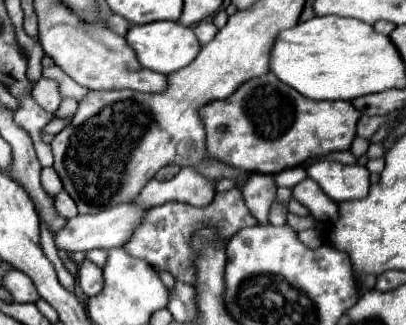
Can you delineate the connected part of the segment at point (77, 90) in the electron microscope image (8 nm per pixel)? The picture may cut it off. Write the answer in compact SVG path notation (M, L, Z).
M58 66L44 68L44 70L42 70L42 76L44 76L44 78L50 78L50 80L54 80L54 82L58 84L62 100L66 100L66 98L74 98L76 102L80 102L80 100L90 92L88 88L84 88L84 86L76 84L70 76L66 76Z

